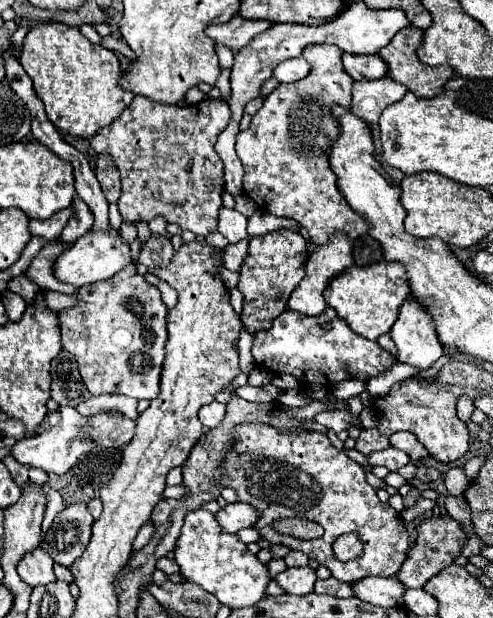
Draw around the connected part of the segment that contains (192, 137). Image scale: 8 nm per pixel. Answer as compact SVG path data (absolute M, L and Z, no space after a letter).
M135 96L133 102L123 110L123 114L109 126L105 126L99 134L91 138L91 148L97 156L107 154L121 176L121 198L119 198L119 212L125 222L139 224L139 222L151 222L157 216L163 216L167 224L177 224L181 230L191 230L197 236L207 236L211 232L217 232L219 224L219 210L223 206L221 194L223 194L223 162L219 154L215 152L217 134L229 126L231 110L225 100L201 100L199 104L187 104L187 106L161 106L157 102L151 102L149 98Z

